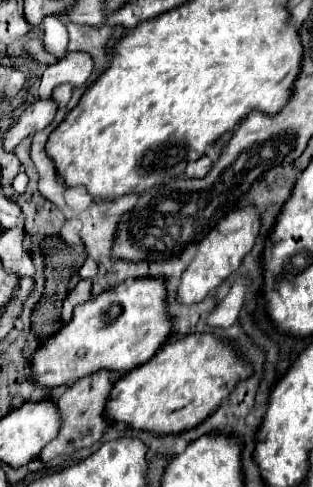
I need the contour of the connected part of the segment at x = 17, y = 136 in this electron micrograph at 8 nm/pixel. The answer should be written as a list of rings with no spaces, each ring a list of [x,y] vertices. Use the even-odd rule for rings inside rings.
[[[35,100],[23,114],[21,118],[3,132],[3,146],[5,150],[13,150],[23,138],[27,138],[33,132],[41,132],[45,130],[57,112],[57,104],[55,100],[47,100],[47,102],[39,102]]]

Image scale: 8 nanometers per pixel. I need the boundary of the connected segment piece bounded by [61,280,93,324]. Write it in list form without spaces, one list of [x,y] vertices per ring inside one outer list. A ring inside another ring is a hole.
[[[81,280],[81,282],[69,292],[69,296],[67,296],[65,302],[63,302],[63,312],[61,312],[61,320],[63,320],[65,324],[71,320],[71,314],[73,314],[73,310],[75,310],[75,306],[91,300],[91,288],[93,288],[91,280]]]

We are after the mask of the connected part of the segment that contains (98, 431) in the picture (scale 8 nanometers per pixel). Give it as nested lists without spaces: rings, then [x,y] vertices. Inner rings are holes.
[[[99,370],[91,376],[85,376],[85,378],[77,380],[75,384],[71,384],[65,390],[65,394],[57,400],[59,412],[63,414],[63,430],[59,432],[59,438],[55,438],[55,442],[51,442],[51,446],[45,446],[41,450],[39,458],[43,462],[49,462],[57,456],[73,454],[81,448],[89,448],[89,446],[93,446],[95,442],[101,440],[101,436],[109,428],[109,420],[105,418],[105,408],[107,408],[107,400],[109,400],[113,384],[115,384],[113,372],[111,370]]]

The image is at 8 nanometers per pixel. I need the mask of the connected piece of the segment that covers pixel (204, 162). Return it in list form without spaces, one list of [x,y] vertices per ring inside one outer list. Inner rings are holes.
[[[203,156],[203,158],[199,158],[199,162],[193,162],[191,166],[187,166],[185,176],[187,178],[205,178],[207,172],[211,170],[211,166],[213,166],[213,162],[207,156]]]

